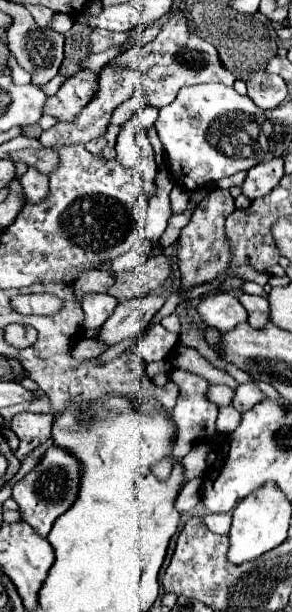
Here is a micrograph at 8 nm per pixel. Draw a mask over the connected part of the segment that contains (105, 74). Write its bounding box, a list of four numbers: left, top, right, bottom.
[39,65,137,147]

